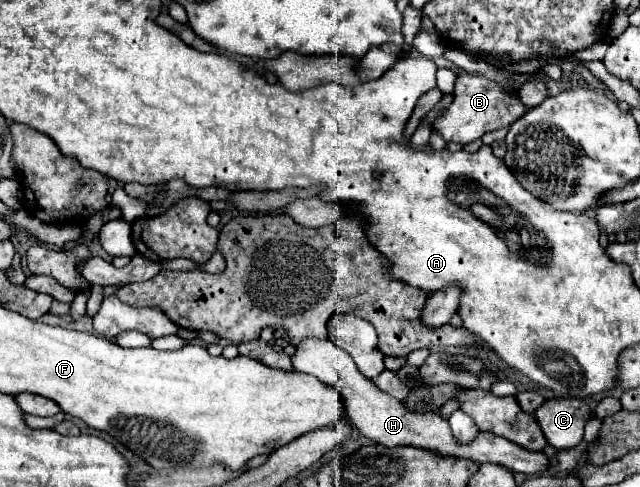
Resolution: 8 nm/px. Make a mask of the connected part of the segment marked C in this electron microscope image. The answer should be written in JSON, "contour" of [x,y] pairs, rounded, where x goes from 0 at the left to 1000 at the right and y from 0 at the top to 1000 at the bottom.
{"contour":[[[863,817],[853,821],[834,846],[856,912],[869,924],[894,920],[909,908],[913,871],[922,858],[922,838],[909,821],[894,817]]]}

